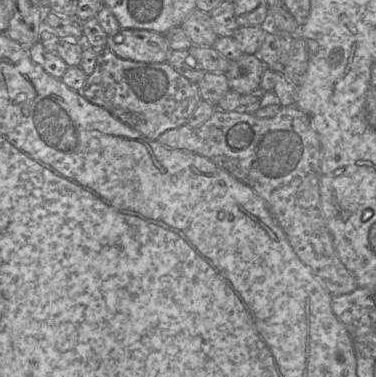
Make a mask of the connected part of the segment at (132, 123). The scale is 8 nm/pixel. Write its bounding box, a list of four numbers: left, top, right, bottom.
[80,47,201,140]

